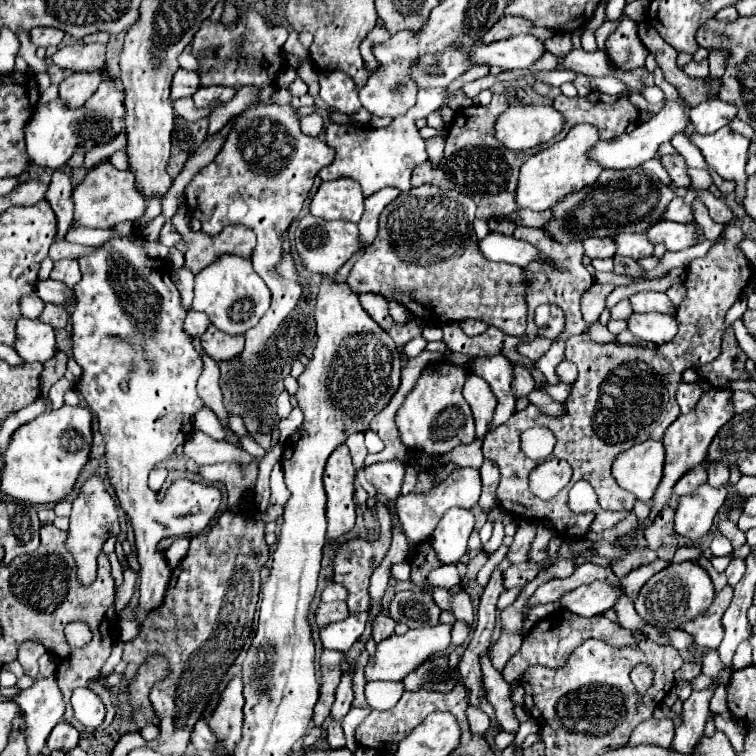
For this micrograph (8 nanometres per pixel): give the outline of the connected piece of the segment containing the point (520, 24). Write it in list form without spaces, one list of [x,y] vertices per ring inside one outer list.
[[[502,16],[484,36],[482,42],[496,42],[496,40],[506,40],[518,34],[532,34],[538,40],[546,40],[552,36],[552,32],[548,32],[546,28],[536,28],[532,26],[528,20],[524,18],[516,18],[516,16]]]

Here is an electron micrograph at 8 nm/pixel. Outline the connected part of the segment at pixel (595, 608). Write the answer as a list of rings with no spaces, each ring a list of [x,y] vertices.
[[[584,584],[560,596],[560,606],[578,616],[596,616],[614,606],[622,588],[608,588],[606,584]]]

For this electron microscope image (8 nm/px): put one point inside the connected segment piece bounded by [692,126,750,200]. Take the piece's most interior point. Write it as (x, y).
(727, 152)

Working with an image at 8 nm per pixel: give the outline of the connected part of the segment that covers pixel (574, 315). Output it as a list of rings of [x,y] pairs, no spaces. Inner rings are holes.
[[[518,226],[518,228],[514,230],[514,238],[530,242],[532,246],[536,246],[536,250],[538,250],[538,254],[540,254],[540,260],[530,262],[530,264],[524,268],[526,276],[528,276],[528,274],[534,274],[534,276],[538,276],[540,280],[552,284],[552,286],[530,286],[530,288],[526,290],[526,296],[524,296],[524,298],[526,298],[526,304],[528,304],[528,328],[526,328],[526,334],[524,334],[524,342],[532,342],[532,340],[536,338],[534,310],[536,310],[536,306],[540,306],[540,304],[558,304],[558,306],[564,310],[564,316],[566,316],[566,332],[562,334],[562,338],[568,338],[568,336],[574,336],[574,334],[584,332],[586,322],[582,320],[580,298],[582,298],[582,294],[592,286],[592,276],[590,276],[590,272],[586,270],[586,266],[582,264],[582,256],[584,256],[582,242],[562,246],[562,244],[556,244],[556,240],[552,240],[550,236],[544,236],[544,232],[540,232],[538,228],[526,228],[526,226]]]

